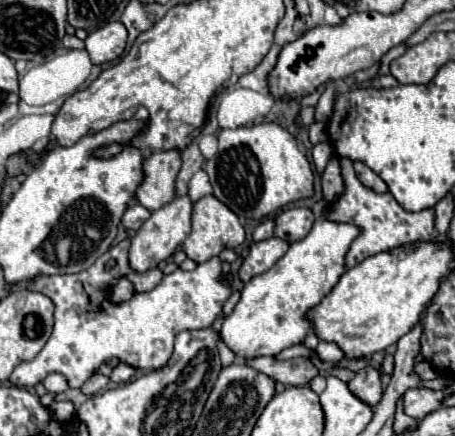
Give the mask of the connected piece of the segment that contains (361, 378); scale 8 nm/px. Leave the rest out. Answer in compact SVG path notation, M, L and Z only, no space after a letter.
M365 368L359 374L353 376L353 380L347 382L349 390L367 406L377 406L377 402L383 396L383 388L381 388L381 380L379 380L379 372L373 368Z

